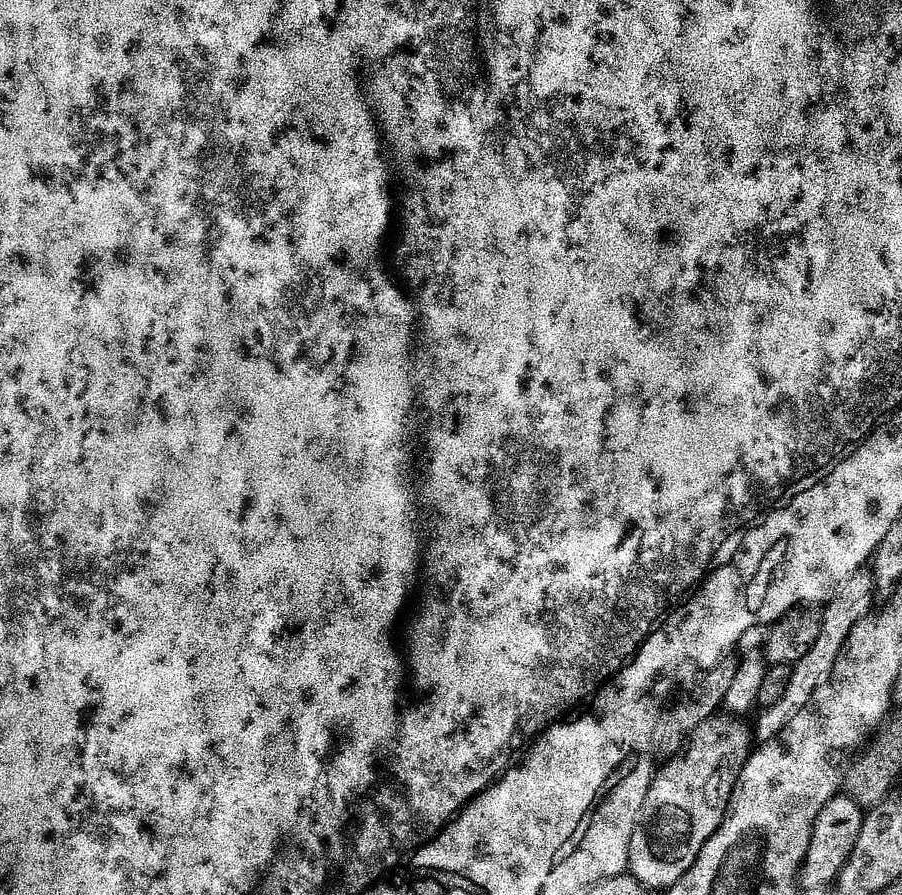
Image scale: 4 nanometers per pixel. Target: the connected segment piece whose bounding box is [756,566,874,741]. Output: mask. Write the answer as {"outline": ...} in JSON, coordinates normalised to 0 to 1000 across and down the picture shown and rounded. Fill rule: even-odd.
{"outline":[[[959,632],[949,638],[948,642],[943,644],[917,674],[915,697],[911,699],[906,721],[898,725],[898,732],[902,733],[910,728],[916,733],[914,734],[916,736],[912,736],[906,744],[887,742],[877,747],[878,753],[873,756],[875,766],[871,770],[871,775],[860,789],[846,793],[845,802],[838,809],[838,818],[843,821],[844,828],[861,826],[865,817],[876,807],[876,802],[880,802],[880,798],[885,798],[885,793],[889,793],[898,784],[899,777],[906,769],[906,761],[915,753],[916,746],[921,744],[922,737],[927,736],[930,728],[935,726],[936,718],[939,717],[947,699],[950,699],[952,693],[968,682],[967,661],[969,663],[969,639],[966,634]]]}

